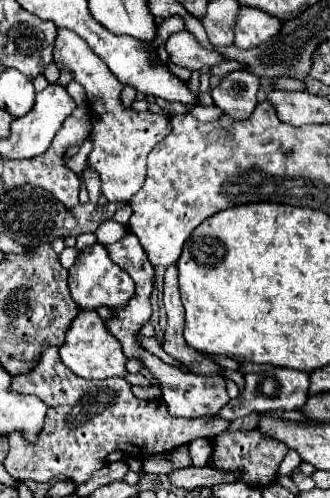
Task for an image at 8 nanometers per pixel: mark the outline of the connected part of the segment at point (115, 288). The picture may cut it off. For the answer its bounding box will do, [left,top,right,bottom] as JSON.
[68,244,134,310]

